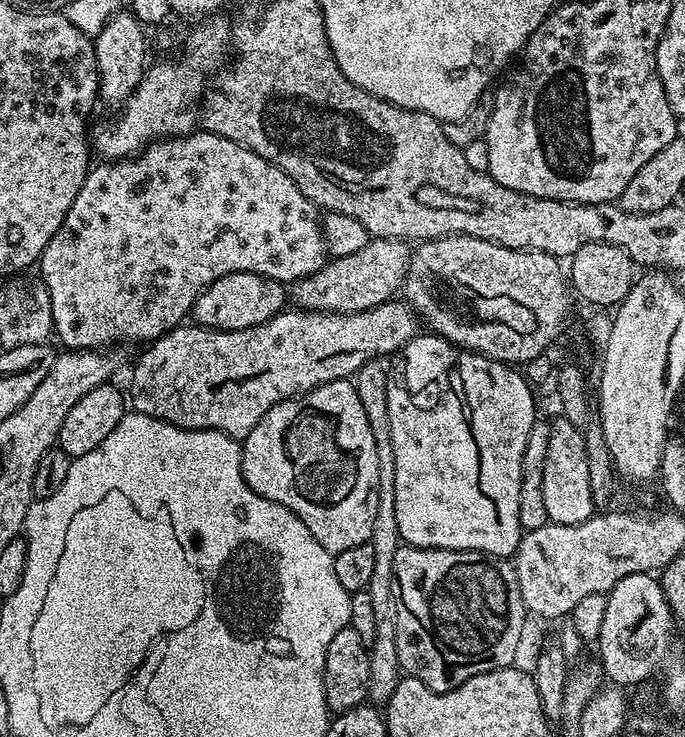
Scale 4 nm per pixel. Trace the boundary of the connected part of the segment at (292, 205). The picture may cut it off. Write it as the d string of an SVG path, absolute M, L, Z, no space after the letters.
M193 131L186 136L174 136L156 141L147 148L123 160L100 162L93 167L88 177L82 182L82 190L78 190L78 198L74 198L74 206L66 210L66 218L62 218L62 226L58 226L58 234L50 238L46 250L38 261L39 279L43 280L50 294L52 307L52 327L55 335L60 335L63 347L68 350L90 348L104 350L109 346L120 346L127 340L144 340L151 342L158 339L171 328L179 328L196 305L196 299L218 278L231 272L253 272L259 276L268 276L271 280L295 282L314 274L326 263L324 251L324 235L320 232L318 209L304 197L302 190L282 169L274 166L266 158L254 154L240 144L230 142L213 132Z

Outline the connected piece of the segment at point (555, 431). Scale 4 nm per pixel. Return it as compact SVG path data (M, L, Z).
M563 418L553 419L551 426L542 470L542 498L546 501L546 514L551 523L574 526L586 522L597 511L590 494L584 432Z

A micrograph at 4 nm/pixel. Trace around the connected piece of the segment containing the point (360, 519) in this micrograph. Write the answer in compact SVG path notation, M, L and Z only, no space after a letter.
M351 379L326 382L314 390L305 392L302 396L293 396L275 404L261 420L256 423L254 430L244 437L240 444L240 461L242 462L242 478L254 494L266 498L270 502L278 502L290 509L297 518L314 534L314 538L327 552L333 554L342 550L350 550L350 546L358 546L371 541L374 530L374 514L378 514L378 450L374 450L374 434L370 434L370 422L366 422L366 410L362 410L362 402L358 402L358 394Z

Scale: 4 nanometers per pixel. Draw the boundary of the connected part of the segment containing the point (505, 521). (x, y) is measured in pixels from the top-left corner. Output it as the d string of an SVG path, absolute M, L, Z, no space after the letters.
M418 334L415 336L405 348L401 348L395 353L394 361L396 365L391 365L390 375L388 377L388 405L390 406L390 438L394 446L394 510L398 514L398 530L400 531L401 541L405 545L414 548L453 548L456 552L483 552L485 556L498 556L508 558L516 551L516 547L520 544L522 529L518 522L518 490L522 482L522 454L526 450L526 438L530 438L530 430L536 425L538 413L536 413L536 400L532 397L534 391L533 385L525 379L523 375L515 367L502 364L498 360L491 360L489 356L482 356L478 352L470 352L467 348L458 348L449 340L444 340L441 336L435 334Z

